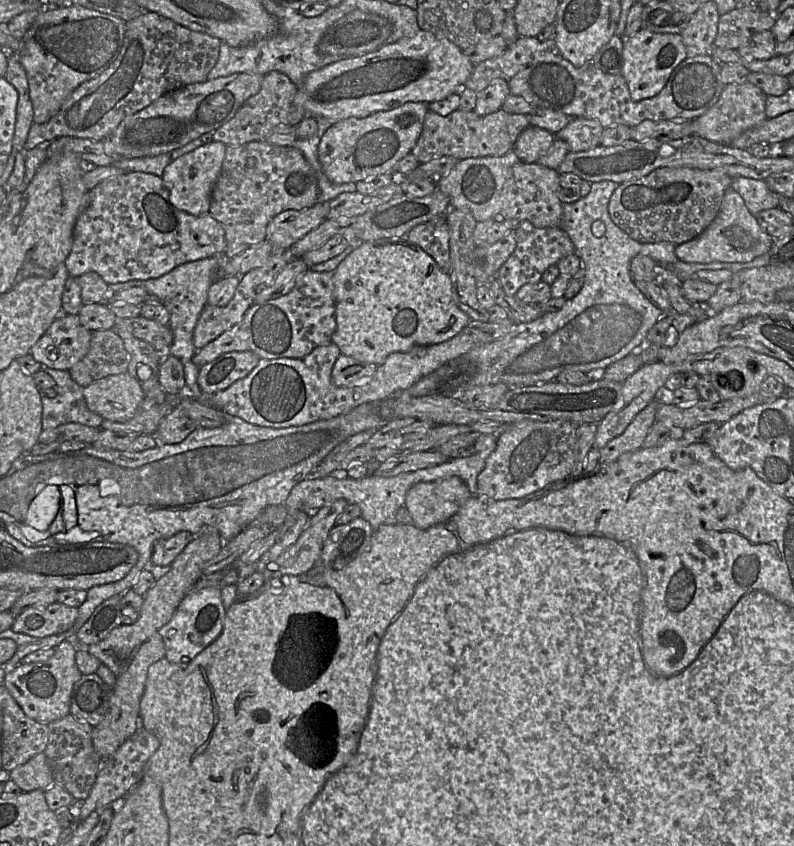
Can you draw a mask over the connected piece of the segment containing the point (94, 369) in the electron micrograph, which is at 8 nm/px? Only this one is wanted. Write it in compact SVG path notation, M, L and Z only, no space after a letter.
M115 329L92 331L87 354L68 371L72 379L82 387L127 371L129 354L123 339Z

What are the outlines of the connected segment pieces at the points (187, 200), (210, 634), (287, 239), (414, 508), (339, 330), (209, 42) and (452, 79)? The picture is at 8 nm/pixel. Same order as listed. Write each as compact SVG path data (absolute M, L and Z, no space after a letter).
M211 141L171 161L165 167L161 178L168 187L171 203L177 209L194 216L209 213L212 189L220 176L226 148L222 142Z
M221 588L190 589L183 597L172 619L159 629L165 646L165 657L172 663L187 665L221 634L225 613Z
M317 202L304 210L285 210L267 226L266 240L273 245L275 251L288 250L326 220L329 211L329 202Z
M450 476L414 484L406 493L405 506L419 529L427 529L453 517L471 497L465 482Z
M384 238L357 243L348 256L343 259L333 271L333 284L336 330L331 337L331 342L337 345L341 354L353 357L361 362L380 365L385 361L388 355L393 352L408 352L416 346L432 345L444 342L460 333L471 321L470 317L458 307L453 298L453 286L448 272L442 271L436 261L421 247L403 240L402 238Z
M156 12L126 21L124 42L118 57L101 74L80 84L48 122L33 123L23 151L70 136L101 141L123 119L149 106L162 95L184 86L205 82L216 65L221 41L192 31Z
M420 30L413 37L402 38L361 56L343 58L309 73L297 89L294 105L302 108L305 115L325 118L334 124L350 117L364 118L375 112L392 110L406 102L430 104L459 92L474 66L464 52L447 38Z

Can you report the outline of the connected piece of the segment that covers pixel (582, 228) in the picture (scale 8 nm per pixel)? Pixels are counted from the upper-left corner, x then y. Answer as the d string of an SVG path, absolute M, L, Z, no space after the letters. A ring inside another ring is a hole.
M613 181L593 182L587 196L576 202L563 204L559 227L573 242L575 253L581 259L581 265L585 270L585 281L579 293L573 298L566 299L560 310L544 312L534 321L516 324L508 334L500 339L480 345L463 354L467 355L474 364L474 375L460 387L503 383L509 389L515 389L555 381L563 371L580 371L594 378L600 371L645 343L648 331L665 316L665 313L635 285L630 271L632 258L639 254L649 256L656 264L671 268L681 281L701 270L701 266L679 260L672 253L668 243L640 243L620 229L612 221L608 211L609 200L618 185ZM595 221L602 221L605 225L606 231L601 237L596 237L592 232L592 224Z

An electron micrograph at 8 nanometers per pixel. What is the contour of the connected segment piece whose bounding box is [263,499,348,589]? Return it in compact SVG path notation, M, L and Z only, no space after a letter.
M338 499L323 507L316 512L312 512L309 522L299 536L297 541L284 551L278 558L267 562L264 569L264 587L278 588L281 585L281 577L284 575L301 575L309 571L318 561L323 544L329 535L330 530L335 527L337 518L343 513L348 502Z

